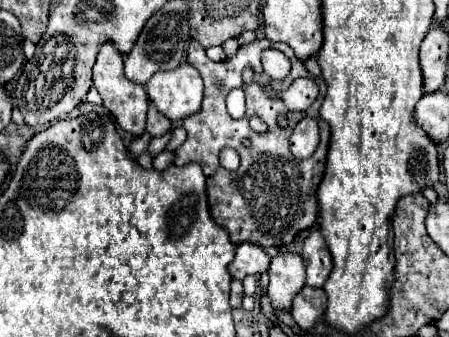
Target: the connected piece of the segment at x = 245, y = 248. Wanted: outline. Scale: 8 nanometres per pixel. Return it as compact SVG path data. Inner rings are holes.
M240 243L234 261L228 265L228 271L234 279L242 281L246 275L260 277L264 271L268 271L268 265L270 265L270 257L260 245Z

